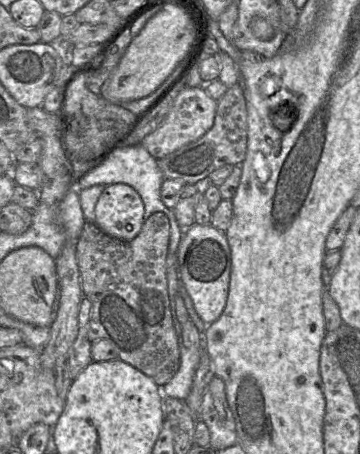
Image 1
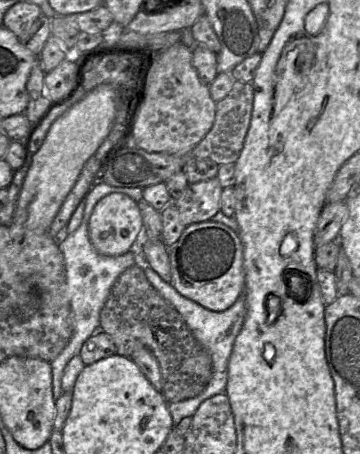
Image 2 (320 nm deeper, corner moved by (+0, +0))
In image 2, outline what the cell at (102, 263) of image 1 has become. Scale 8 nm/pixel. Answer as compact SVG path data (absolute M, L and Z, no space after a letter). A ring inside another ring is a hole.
M139 264L127 268L116 279L100 312L100 329L112 339L116 353L130 357L135 351L149 349L156 357L161 371L161 393L168 404L195 398L213 377L212 358L195 339L179 312L153 287Z

